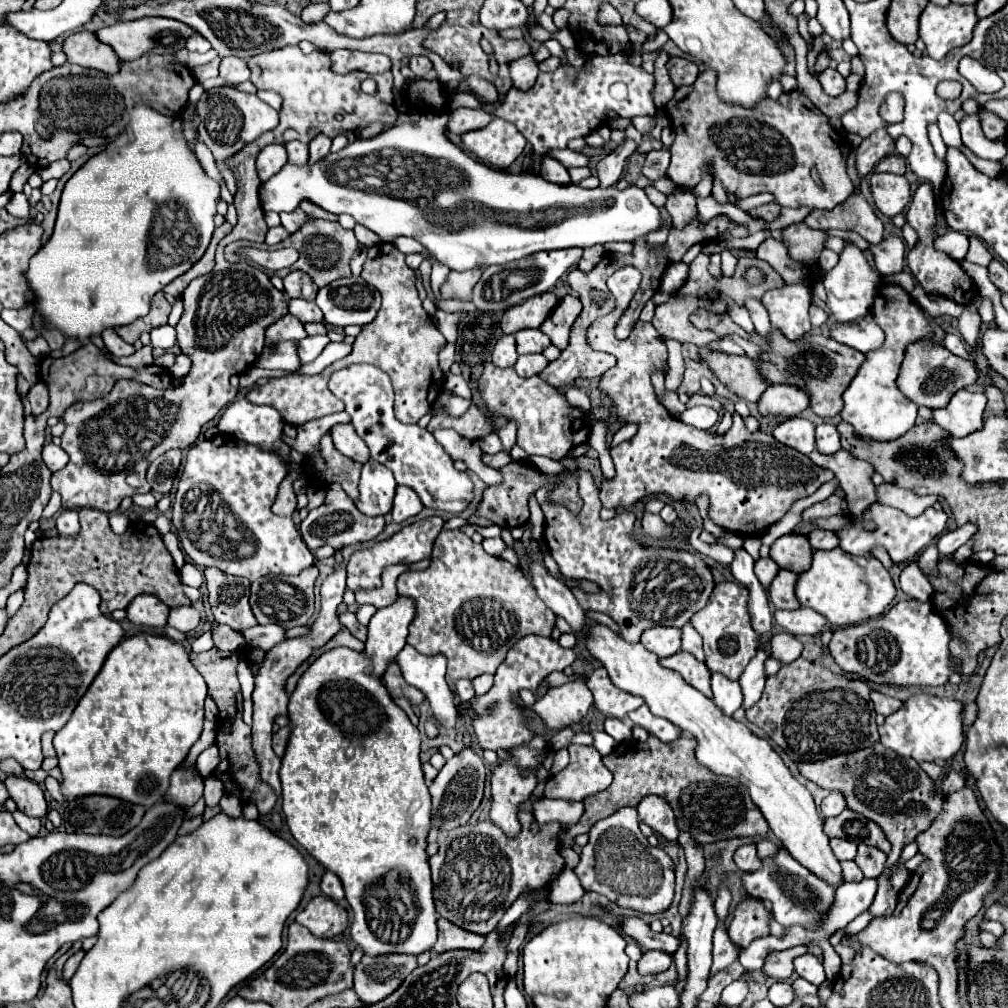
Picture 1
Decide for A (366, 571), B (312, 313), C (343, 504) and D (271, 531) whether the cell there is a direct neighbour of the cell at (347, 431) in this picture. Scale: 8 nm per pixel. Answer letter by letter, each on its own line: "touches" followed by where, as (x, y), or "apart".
A: apart
B: apart
C: apart
D: apart

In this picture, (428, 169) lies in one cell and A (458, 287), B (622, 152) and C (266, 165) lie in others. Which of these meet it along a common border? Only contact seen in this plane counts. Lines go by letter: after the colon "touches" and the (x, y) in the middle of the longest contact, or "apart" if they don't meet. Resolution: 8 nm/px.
A: touches (466, 270)
B: touches (606, 188)
C: touches (276, 173)

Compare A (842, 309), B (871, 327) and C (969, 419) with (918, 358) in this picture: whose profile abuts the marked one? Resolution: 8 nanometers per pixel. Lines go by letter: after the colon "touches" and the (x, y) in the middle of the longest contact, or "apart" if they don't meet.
A: apart
B: apart
C: touches (950, 399)

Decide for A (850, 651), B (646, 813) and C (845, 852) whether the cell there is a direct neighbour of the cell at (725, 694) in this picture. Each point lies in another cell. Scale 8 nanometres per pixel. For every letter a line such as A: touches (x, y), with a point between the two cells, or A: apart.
A: apart
B: apart
C: apart

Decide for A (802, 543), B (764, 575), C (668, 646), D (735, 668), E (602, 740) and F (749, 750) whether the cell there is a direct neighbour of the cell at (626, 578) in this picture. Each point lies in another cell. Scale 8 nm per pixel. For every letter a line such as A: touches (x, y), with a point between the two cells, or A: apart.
A: apart
B: apart
C: touches (659, 625)
D: touches (704, 605)
E: apart
F: touches (626, 640)

